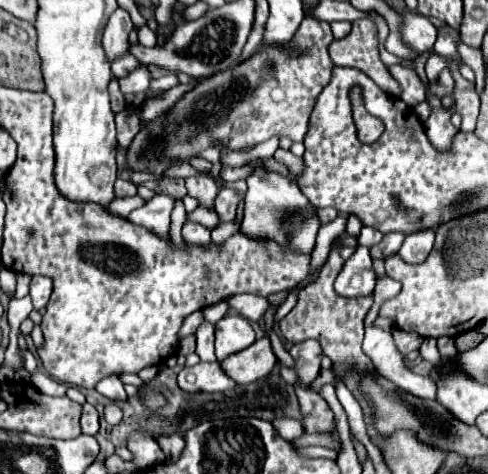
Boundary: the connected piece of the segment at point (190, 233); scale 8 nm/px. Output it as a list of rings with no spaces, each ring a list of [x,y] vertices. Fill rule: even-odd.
[[[184,223],[182,227],[182,239],[186,243],[194,243],[194,245],[200,245],[200,247],[206,247],[210,245],[210,229],[198,225],[198,223]]]

